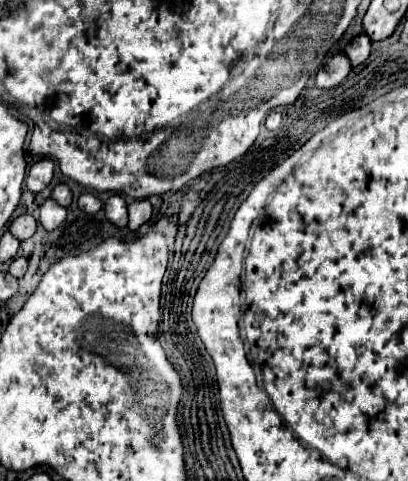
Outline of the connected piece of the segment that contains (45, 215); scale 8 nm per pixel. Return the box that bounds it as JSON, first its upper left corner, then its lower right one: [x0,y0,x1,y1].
[41,199,67,231]

